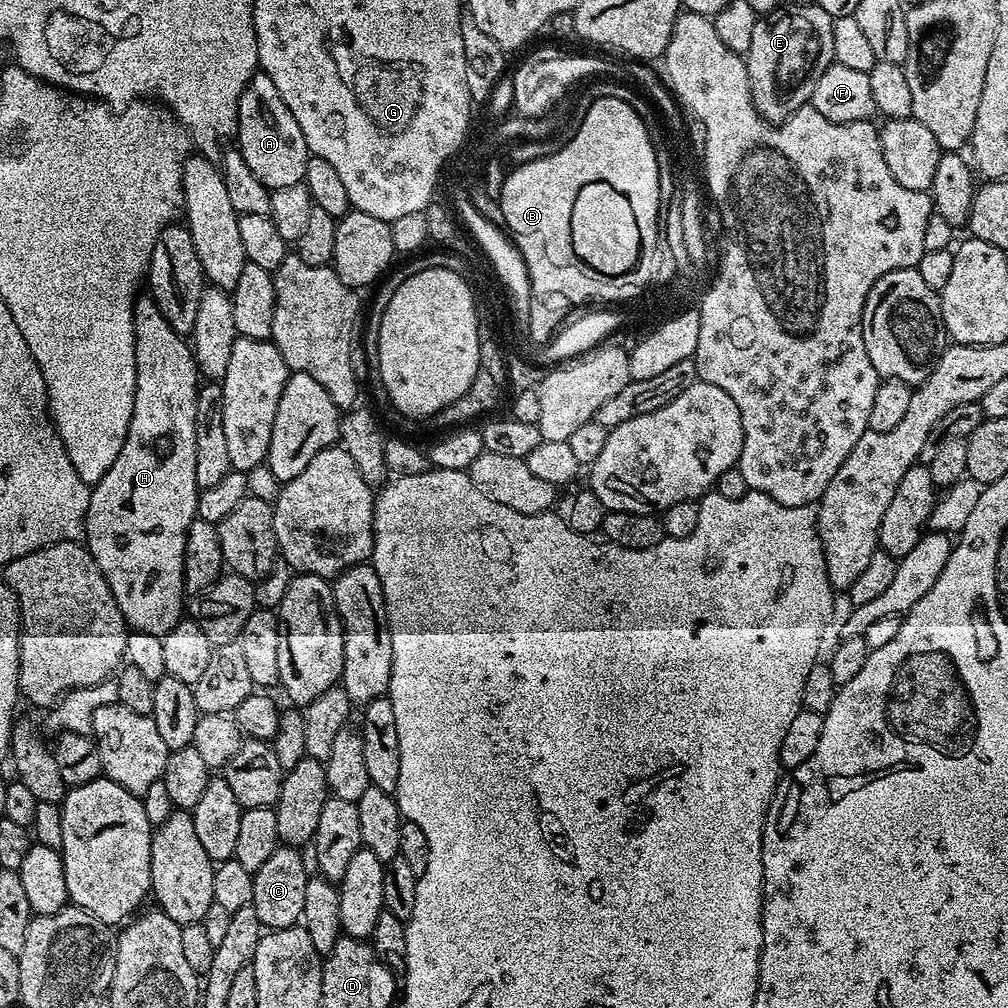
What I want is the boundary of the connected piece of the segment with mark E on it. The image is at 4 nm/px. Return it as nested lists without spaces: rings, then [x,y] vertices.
[[[819,2],[806,6],[789,3],[757,19],[746,63],[752,105],[763,120],[783,124],[811,101],[818,78],[822,78],[836,58],[833,19]]]

